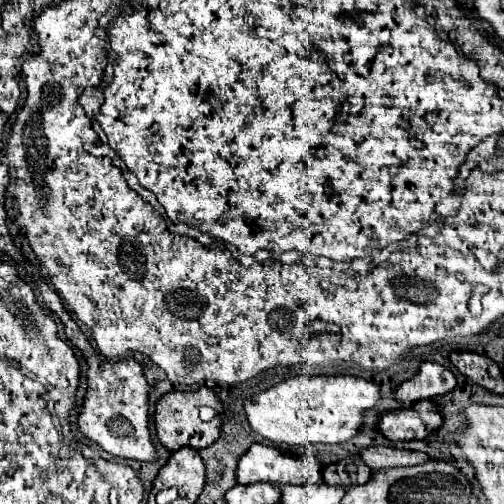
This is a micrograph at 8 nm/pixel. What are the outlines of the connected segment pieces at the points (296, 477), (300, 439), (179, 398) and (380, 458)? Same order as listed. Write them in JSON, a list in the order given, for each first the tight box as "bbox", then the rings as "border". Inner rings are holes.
[{"bbox":[236,444,320,484],"border":[[[252,444],[238,460],[236,478],[240,484],[256,484],[256,482],[270,482],[270,484],[320,484],[320,462],[316,456],[290,456],[272,446]]]},{"bbox":[244,376,380,446],"border":[[[294,376],[288,380],[282,380],[274,386],[270,386],[264,392],[258,392],[256,398],[250,398],[244,402],[246,418],[250,422],[250,428],[260,434],[262,438],[270,442],[284,442],[284,444],[296,444],[296,446],[310,446],[310,444],[338,444],[350,440],[356,430],[362,424],[362,412],[372,408],[376,400],[380,398],[378,386],[374,382],[368,382],[358,376]]]},{"bbox":[154,388,220,452],"border":[[[200,388],[200,390],[172,390],[168,394],[164,394],[158,404],[156,404],[156,414],[154,414],[154,424],[156,424],[156,434],[158,434],[158,440],[162,442],[164,448],[168,448],[170,452],[176,452],[180,448],[194,448],[194,450],[200,450],[200,448],[206,448],[210,446],[218,436],[220,436],[220,430],[218,430],[218,424],[220,424],[220,418],[212,418],[210,422],[202,422],[198,418],[198,408],[202,404],[218,404],[220,406],[220,400],[216,398],[216,394],[210,390],[210,388]]]},{"bbox":[358,444,428,470],"border":[[[376,444],[362,448],[358,456],[372,470],[384,470],[384,468],[394,468],[394,466],[414,466],[414,464],[424,464],[428,460],[428,454],[424,452],[398,450],[392,446],[376,446]]]}]

